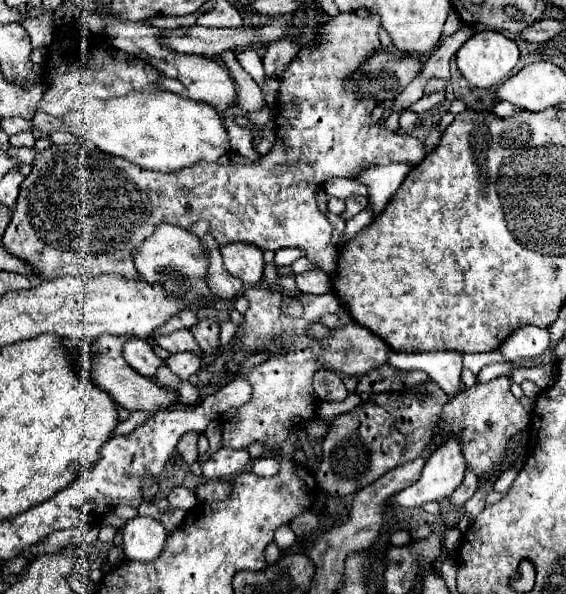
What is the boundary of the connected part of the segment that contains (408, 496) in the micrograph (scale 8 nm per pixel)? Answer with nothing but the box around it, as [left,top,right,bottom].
[387,438,465,508]

